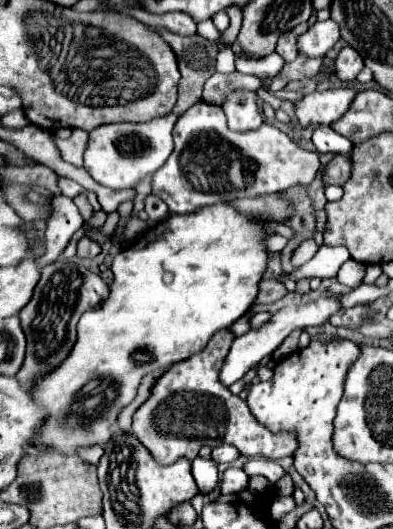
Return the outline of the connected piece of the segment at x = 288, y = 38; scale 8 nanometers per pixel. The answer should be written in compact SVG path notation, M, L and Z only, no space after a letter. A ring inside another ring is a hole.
M303 23L303 25L297 25L295 29L291 29L291 31L287 31L287 33L283 33L281 37L279 37L279 41L277 41L277 53L285 59L285 61L293 61L297 55L299 55L299 49L297 49L297 39L299 39L299 35L303 35L305 31L309 29L309 25L307 23Z

